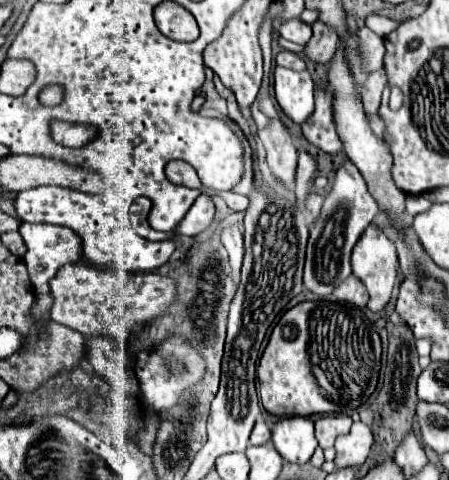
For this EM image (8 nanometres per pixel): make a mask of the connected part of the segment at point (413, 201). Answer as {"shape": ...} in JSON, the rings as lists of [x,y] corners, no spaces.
{"shape":[[[411,196],[411,198],[407,198],[407,212],[411,216],[427,212],[431,206],[433,206],[433,202],[427,200],[427,198],[423,198],[423,196]]]}

